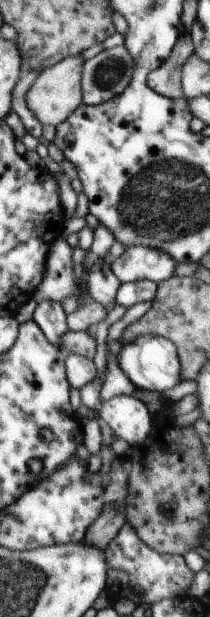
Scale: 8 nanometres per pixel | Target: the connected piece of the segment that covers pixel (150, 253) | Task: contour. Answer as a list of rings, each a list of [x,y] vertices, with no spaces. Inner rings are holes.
[[[142,245],[128,246],[112,261],[110,269],[118,282],[149,280],[153,283],[166,281],[172,276],[176,261],[164,251]]]

